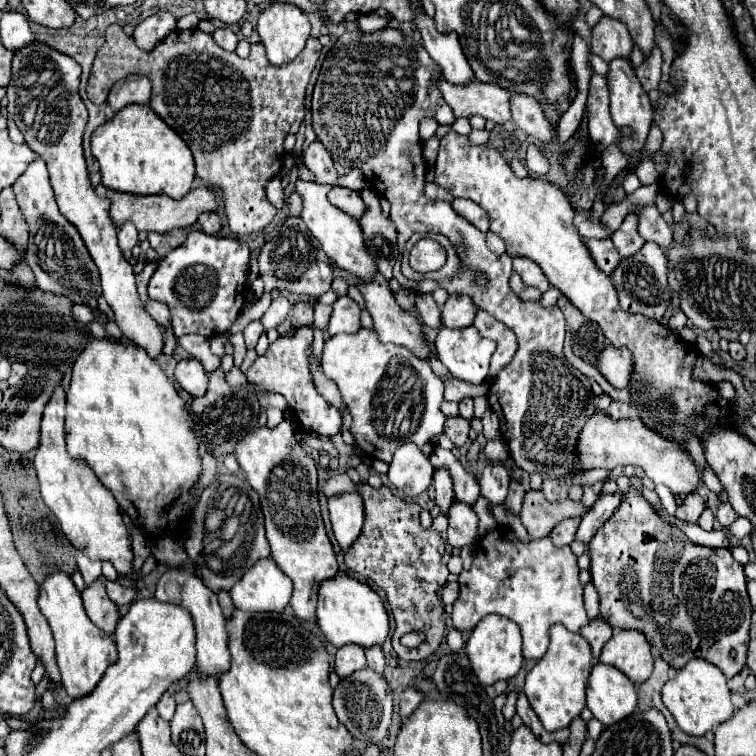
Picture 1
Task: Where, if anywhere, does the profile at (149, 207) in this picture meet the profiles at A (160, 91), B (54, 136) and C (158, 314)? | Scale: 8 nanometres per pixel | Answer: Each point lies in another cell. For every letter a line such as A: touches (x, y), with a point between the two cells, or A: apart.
A: touches (211, 187)
B: touches (109, 208)
C: apart

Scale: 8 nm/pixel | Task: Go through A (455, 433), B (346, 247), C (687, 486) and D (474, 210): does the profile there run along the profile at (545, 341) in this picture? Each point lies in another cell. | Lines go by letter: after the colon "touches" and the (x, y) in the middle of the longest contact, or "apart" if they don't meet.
A: apart
B: touches (363, 174)
C: touches (578, 441)
D: touches (466, 219)

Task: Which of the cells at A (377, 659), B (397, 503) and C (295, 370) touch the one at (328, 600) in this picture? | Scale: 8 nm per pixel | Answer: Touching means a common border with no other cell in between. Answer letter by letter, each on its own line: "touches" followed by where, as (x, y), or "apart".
A: touches (373, 645)
B: touches (355, 576)
C: apart

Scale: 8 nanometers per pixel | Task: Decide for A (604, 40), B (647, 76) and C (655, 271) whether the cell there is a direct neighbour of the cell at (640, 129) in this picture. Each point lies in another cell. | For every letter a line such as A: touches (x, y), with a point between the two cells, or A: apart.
A: touches (619, 58)
B: touches (640, 83)
C: apart

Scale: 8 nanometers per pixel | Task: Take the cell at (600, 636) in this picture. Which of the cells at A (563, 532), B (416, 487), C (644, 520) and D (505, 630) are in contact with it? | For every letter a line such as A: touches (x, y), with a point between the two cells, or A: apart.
A: apart
B: apart
C: touches (607, 622)
D: apart

